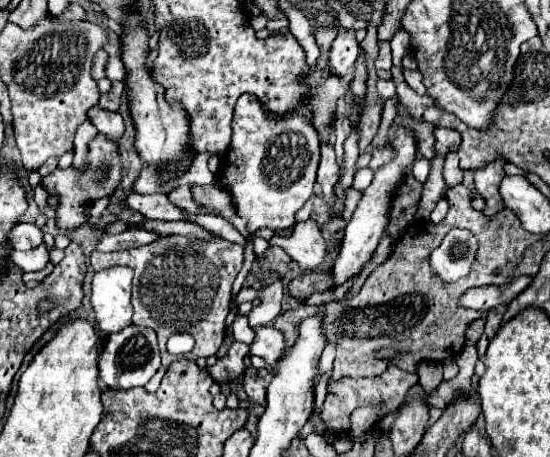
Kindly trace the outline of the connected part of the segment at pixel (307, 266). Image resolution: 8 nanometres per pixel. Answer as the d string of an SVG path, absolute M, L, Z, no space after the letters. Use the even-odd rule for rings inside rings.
M308 218L306 222L294 224L294 230L288 238L272 238L272 244L278 244L286 250L286 254L300 264L304 270L318 270L318 266L324 262L326 254L326 242L320 234L318 224Z

